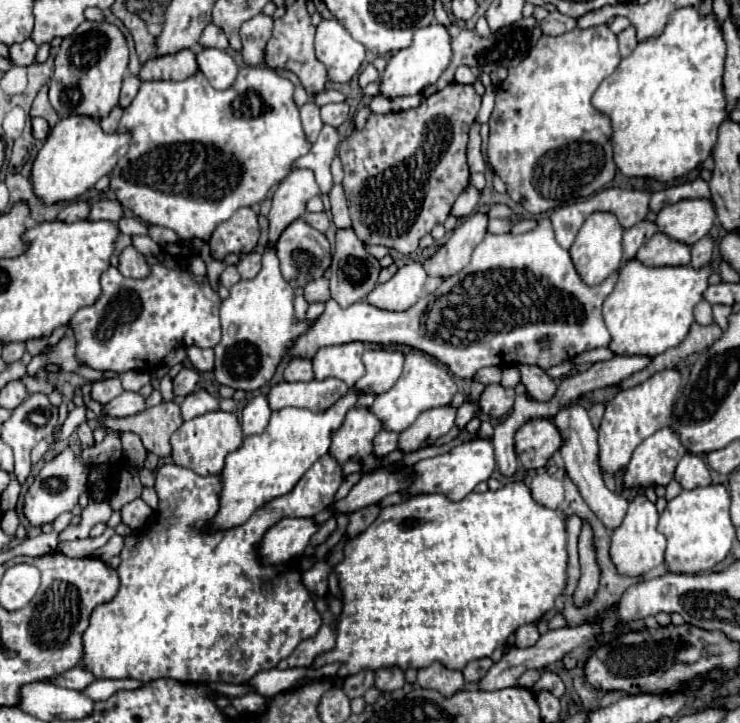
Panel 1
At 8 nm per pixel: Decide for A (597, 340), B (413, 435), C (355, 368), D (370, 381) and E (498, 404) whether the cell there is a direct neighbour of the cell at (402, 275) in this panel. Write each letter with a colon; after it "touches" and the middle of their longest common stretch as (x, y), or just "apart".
A: touches (393, 310)
B: apart
C: apart
D: apart
E: apart

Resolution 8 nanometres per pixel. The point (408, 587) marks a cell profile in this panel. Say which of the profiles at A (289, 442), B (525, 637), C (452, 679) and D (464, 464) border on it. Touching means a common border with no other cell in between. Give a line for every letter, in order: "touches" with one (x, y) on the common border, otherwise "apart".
A: apart
B: touches (521, 625)
C: touches (443, 664)
D: touches (442, 494)

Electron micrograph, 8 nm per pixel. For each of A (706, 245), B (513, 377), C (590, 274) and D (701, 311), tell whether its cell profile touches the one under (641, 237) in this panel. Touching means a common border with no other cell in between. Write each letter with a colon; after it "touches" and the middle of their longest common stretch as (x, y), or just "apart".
A: apart
B: apart
C: touches (622, 246)
D: apart

